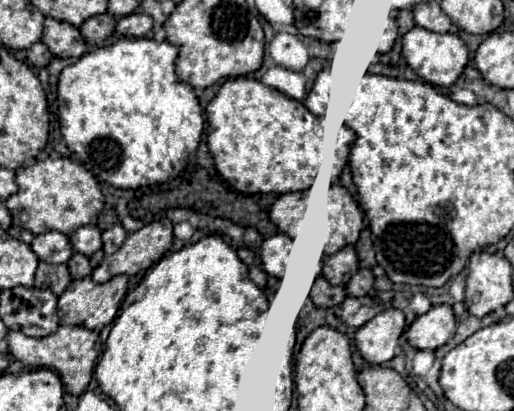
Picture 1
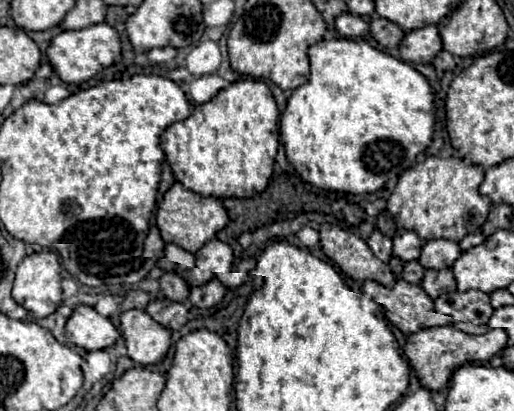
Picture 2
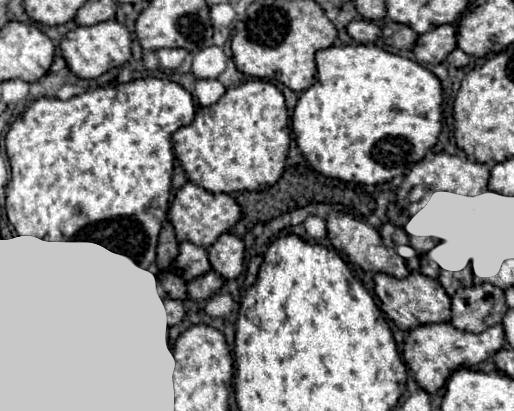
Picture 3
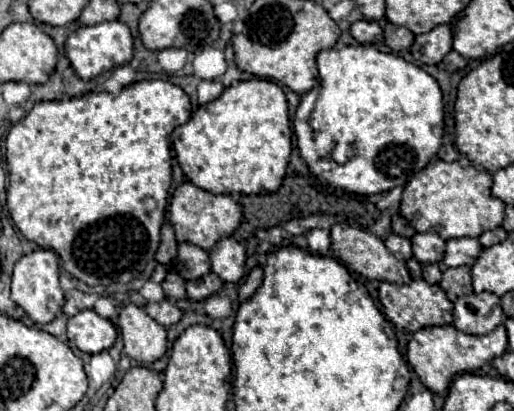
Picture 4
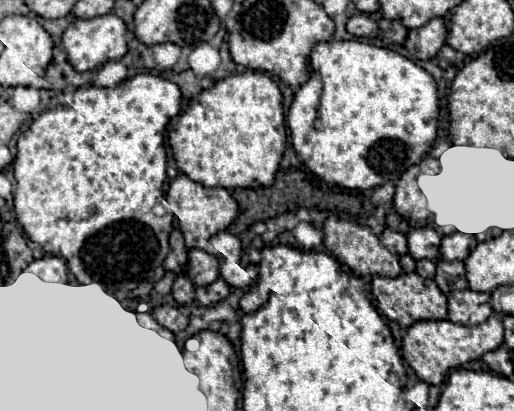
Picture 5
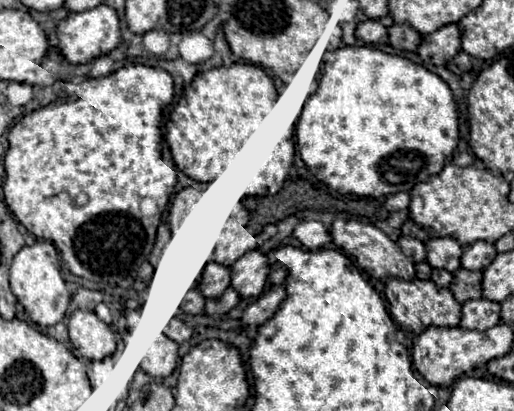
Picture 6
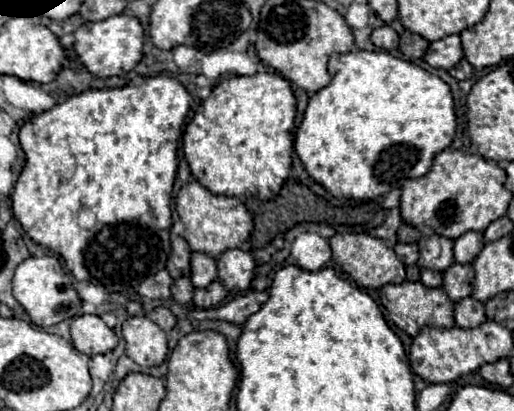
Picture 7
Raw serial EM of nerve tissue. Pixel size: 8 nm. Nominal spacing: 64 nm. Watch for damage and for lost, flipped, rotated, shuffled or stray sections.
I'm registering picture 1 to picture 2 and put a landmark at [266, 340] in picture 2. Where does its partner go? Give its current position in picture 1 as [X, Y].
[233, 327]

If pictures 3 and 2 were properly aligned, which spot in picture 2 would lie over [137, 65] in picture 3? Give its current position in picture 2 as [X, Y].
[130, 67]

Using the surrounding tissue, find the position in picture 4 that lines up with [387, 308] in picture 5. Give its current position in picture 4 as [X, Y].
[394, 314]

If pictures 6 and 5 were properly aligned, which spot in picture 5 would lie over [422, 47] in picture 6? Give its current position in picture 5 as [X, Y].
[411, 41]

